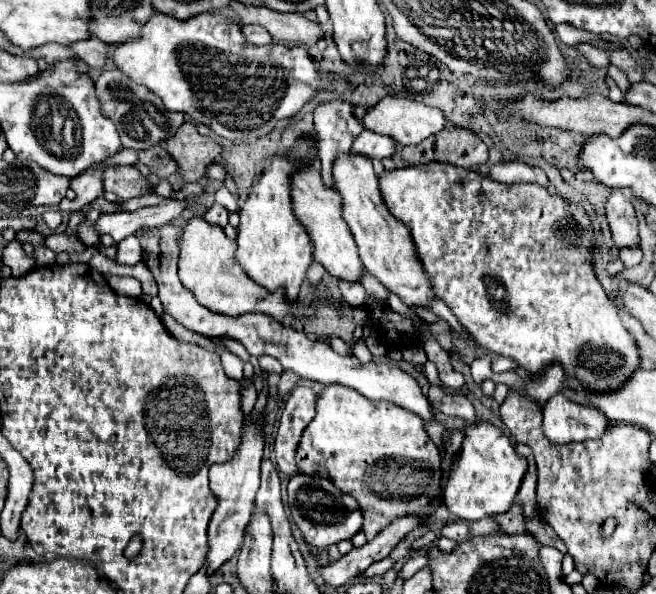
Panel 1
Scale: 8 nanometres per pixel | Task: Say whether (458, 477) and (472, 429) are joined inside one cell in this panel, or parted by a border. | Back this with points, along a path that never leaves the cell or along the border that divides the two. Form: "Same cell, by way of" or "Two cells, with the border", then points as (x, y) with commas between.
Same cell, by way of (460, 470)

